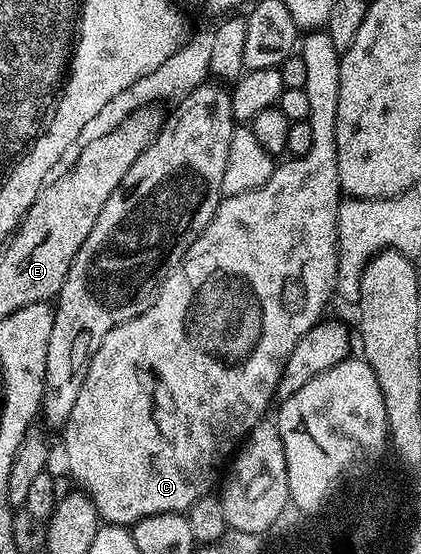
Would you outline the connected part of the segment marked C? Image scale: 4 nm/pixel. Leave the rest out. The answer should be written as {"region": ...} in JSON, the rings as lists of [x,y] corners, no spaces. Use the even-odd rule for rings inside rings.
{"region":[[[308,31],[303,34],[302,40],[298,45],[298,56],[302,59],[302,63],[306,63],[306,83],[304,90],[306,91],[306,100],[310,103],[310,115],[307,121],[310,123],[310,131],[314,135],[314,143],[310,143],[310,151],[306,151],[306,155],[301,157],[289,156],[288,161],[284,161],[273,168],[270,179],[266,179],[266,183],[262,183],[262,187],[251,189],[245,193],[239,193],[233,197],[224,197],[220,205],[216,208],[216,214],[212,217],[211,223],[204,228],[204,232],[190,246],[188,253],[184,256],[184,260],[180,262],[180,266],[164,281],[164,285],[160,288],[160,294],[154,299],[154,303],[150,307],[146,307],[146,311],[142,311],[142,315],[138,315],[134,319],[130,319],[121,325],[115,325],[113,329],[106,335],[106,339],[102,339],[102,343],[98,347],[98,351],[92,356],[90,367],[86,371],[86,379],[82,383],[82,391],[78,391],[78,400],[74,403],[74,411],[70,411],[70,415],[66,419],[66,423],[62,426],[64,433],[64,457],[68,460],[67,472],[70,474],[71,480],[88,496],[94,503],[94,507],[98,511],[101,522],[109,525],[123,525],[131,527],[136,522],[146,519],[150,515],[158,515],[159,513],[184,513],[188,510],[195,501],[209,496],[212,484],[221,476],[222,470],[225,468],[226,462],[233,456],[234,450],[244,441],[254,426],[263,420],[268,413],[268,404],[274,401],[276,397],[276,388],[278,387],[278,379],[282,379],[282,371],[286,367],[286,363],[290,359],[290,355],[294,351],[294,347],[298,347],[298,343],[302,339],[302,335],[306,335],[306,331],[310,331],[310,327],[314,327],[317,321],[325,316],[324,308],[328,305],[328,300],[333,300],[334,290],[336,287],[336,272],[338,271],[338,251],[336,250],[336,216],[340,210],[342,200],[342,190],[340,180],[338,179],[338,149],[336,147],[336,119],[338,117],[338,91],[340,90],[340,59],[342,54],[334,49],[333,40],[325,31]]]}

